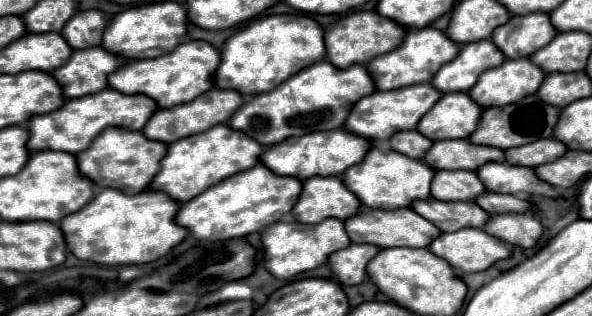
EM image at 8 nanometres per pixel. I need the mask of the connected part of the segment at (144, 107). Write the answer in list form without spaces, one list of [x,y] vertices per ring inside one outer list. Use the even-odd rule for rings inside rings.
[[[104,89],[98,91],[96,95],[86,95],[80,99],[68,99],[60,109],[46,115],[34,115],[32,119],[28,119],[26,129],[30,137],[26,147],[30,153],[50,149],[50,151],[64,151],[76,155],[84,151],[90,145],[90,141],[106,127],[140,131],[156,109],[158,109],[156,103],[146,95],[124,95],[114,89]]]

